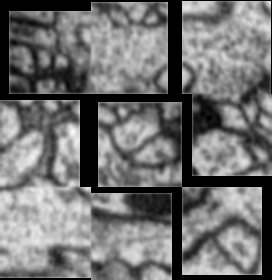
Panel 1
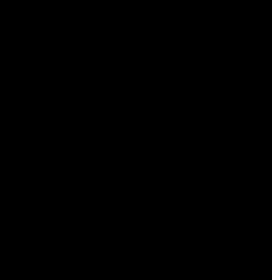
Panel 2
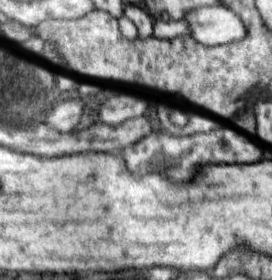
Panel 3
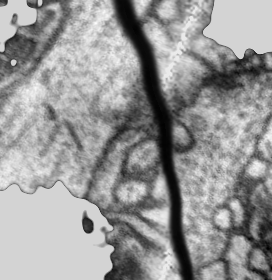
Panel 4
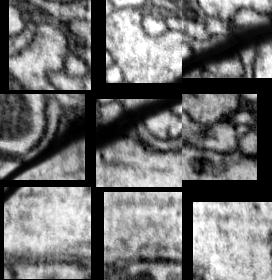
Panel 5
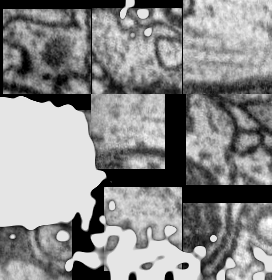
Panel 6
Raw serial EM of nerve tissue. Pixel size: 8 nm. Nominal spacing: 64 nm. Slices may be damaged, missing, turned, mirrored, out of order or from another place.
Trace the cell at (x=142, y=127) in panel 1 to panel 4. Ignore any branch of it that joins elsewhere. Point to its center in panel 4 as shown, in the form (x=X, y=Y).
(x=142, y=157)

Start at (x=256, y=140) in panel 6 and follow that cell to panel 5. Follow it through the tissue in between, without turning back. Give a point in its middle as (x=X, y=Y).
(x=74, y=65)

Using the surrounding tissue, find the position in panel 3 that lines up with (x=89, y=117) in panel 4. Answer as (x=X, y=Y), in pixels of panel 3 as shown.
(x=123, y=180)

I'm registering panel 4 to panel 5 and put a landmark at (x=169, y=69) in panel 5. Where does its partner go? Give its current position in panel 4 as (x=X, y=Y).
(x=190, y=185)

